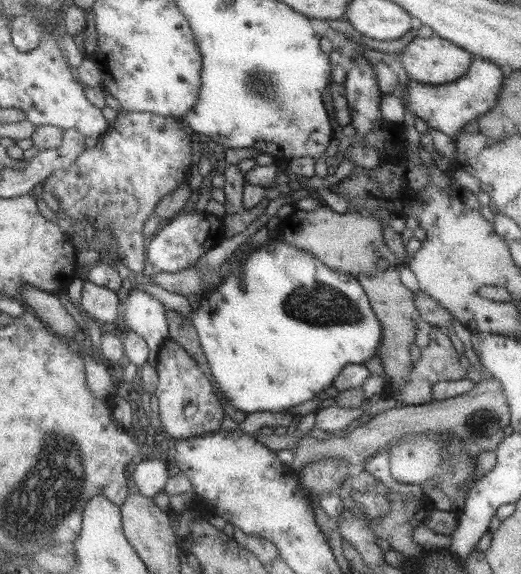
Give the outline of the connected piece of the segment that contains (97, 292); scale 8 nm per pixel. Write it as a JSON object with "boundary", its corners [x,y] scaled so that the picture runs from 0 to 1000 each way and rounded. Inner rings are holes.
{"boundary":[[[161,486],[150,537],[186,563],[217,563],[226,538],[223,509]]]}

